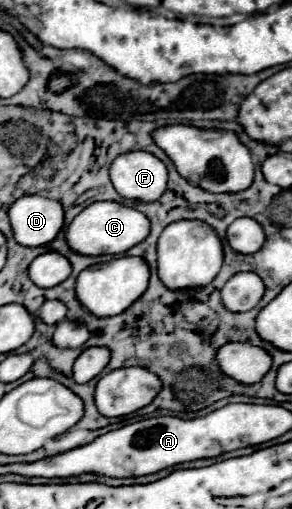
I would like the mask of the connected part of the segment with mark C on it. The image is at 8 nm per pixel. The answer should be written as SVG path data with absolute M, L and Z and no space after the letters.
M93 202L65 230L67 246L81 256L101 256L101 254L123 254L135 244L149 236L149 220L135 208L121 206L117 202Z

